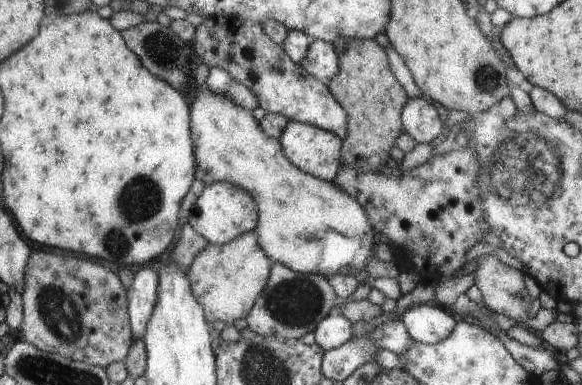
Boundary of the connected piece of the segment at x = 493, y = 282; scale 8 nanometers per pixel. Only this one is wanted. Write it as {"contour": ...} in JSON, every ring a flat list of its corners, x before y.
{"contour":[[490,254,476,258,472,271,474,284,480,294,482,303,490,311,510,317,516,324,527,318,530,296,523,284,523,273,503,264]]}

